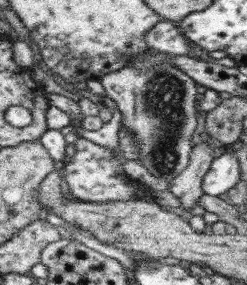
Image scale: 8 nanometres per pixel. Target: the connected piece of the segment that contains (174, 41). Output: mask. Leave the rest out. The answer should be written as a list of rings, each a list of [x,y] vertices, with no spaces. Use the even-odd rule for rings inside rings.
[[[163,19],[154,30],[148,32],[146,41],[150,48],[163,54],[186,56],[189,52],[187,40],[177,29],[176,23],[169,20]]]

